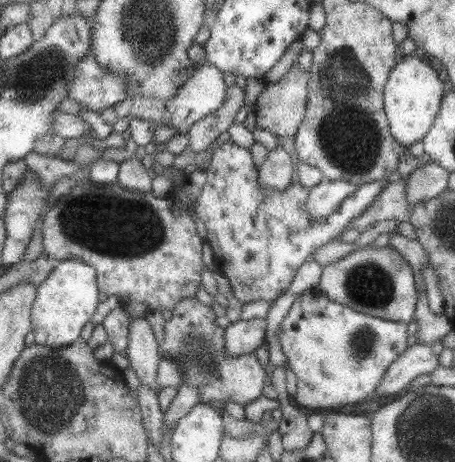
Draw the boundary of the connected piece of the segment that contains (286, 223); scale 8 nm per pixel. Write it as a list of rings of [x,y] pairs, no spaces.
[[[232,139],[215,151],[206,172],[207,182],[195,209],[207,226],[208,242],[215,252],[218,271],[232,283],[233,293],[245,302],[277,302],[295,283],[300,268],[312,261],[314,254],[324,245],[340,239],[392,181],[392,177],[388,177],[364,184],[331,216],[313,220],[307,206],[311,189],[293,181],[281,192],[265,190],[252,151],[240,147]]]

